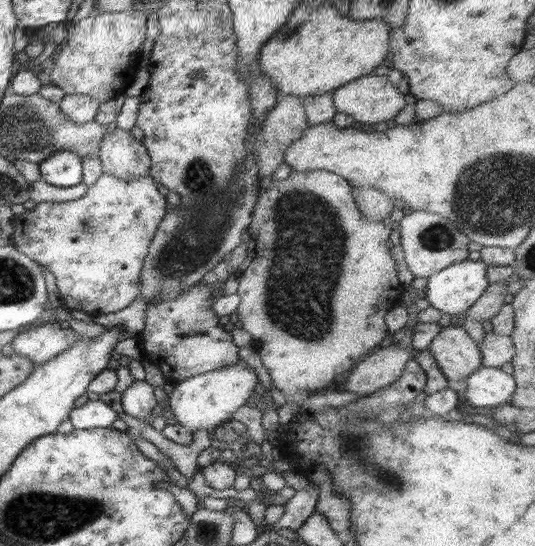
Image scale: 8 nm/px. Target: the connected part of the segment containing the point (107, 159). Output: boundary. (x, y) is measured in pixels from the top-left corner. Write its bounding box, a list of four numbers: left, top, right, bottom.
[98,126,150,179]

